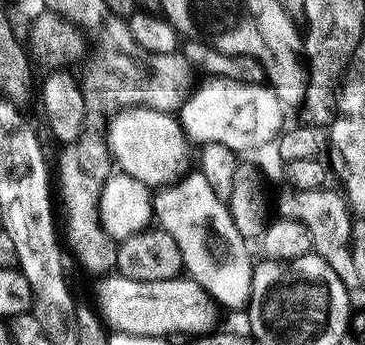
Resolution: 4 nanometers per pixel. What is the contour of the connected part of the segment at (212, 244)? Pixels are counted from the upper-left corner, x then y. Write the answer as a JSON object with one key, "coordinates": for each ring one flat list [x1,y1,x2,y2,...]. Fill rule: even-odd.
{"coordinates":[[198,171,188,172,183,180,160,188,153,198,158,228,177,239,186,276,200,284,224,310,246,310,251,302,255,270,247,250,249,241,237,231,227,202,213,195,213,187,205,183,205,175]]}

